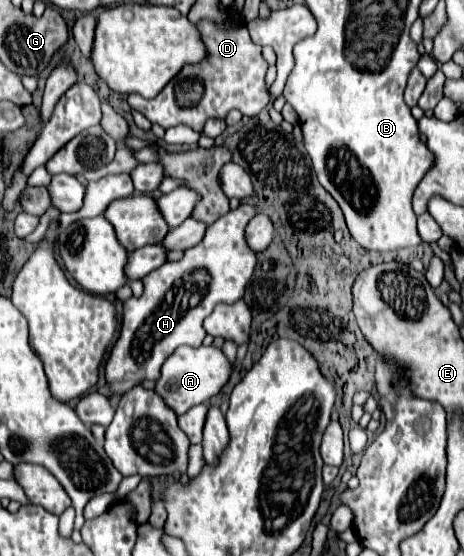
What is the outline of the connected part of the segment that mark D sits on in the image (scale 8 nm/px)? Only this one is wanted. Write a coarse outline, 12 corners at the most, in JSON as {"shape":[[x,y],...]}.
{"shape":[[247,26],[195,28],[207,48],[151,100],[129,106],[163,128],[203,130],[271,100],[269,64]]}

